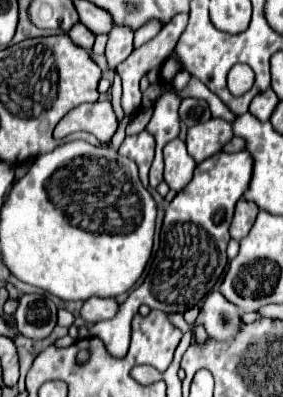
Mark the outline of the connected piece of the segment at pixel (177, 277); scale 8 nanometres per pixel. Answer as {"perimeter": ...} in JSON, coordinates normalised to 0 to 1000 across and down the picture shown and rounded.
{"perimeter":[[[880,380],[767,385],[696,416],[675,461],[625,486],[583,531],[562,627],[534,652],[512,708],[456,738],[442,763],[428,763],[413,798],[314,824],[329,849],[364,854],[392,894],[435,899],[449,889],[463,804],[505,763],[590,788],[654,788],[739,743],[802,678],[802,612],[816,607],[809,567],[823,557],[837,506],[880,476],[887,446],[894,395]]]}

